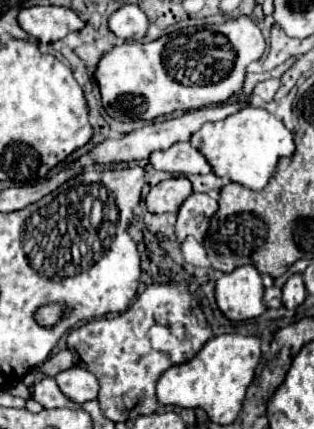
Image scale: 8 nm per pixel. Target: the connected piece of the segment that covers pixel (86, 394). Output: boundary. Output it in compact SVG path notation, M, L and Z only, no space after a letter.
M77 366L59 372L55 376L55 382L61 388L61 392L75 404L85 404L89 400L95 400L99 394L97 378L91 372Z

